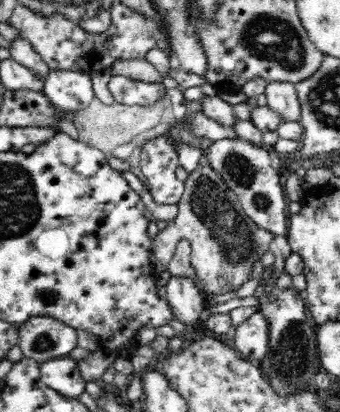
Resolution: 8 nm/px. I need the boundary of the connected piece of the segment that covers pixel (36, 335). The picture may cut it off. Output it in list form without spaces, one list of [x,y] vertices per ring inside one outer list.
[[[31,317],[21,323],[18,345],[39,365],[68,356],[77,347],[77,330],[55,317]]]

